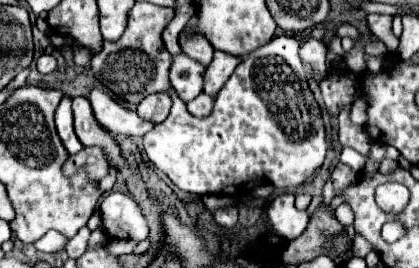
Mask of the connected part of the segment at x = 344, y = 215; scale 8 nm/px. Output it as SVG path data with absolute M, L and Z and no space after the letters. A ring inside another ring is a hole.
M343 203L339 205L335 209L335 216L342 225L353 225L354 214L348 204Z

